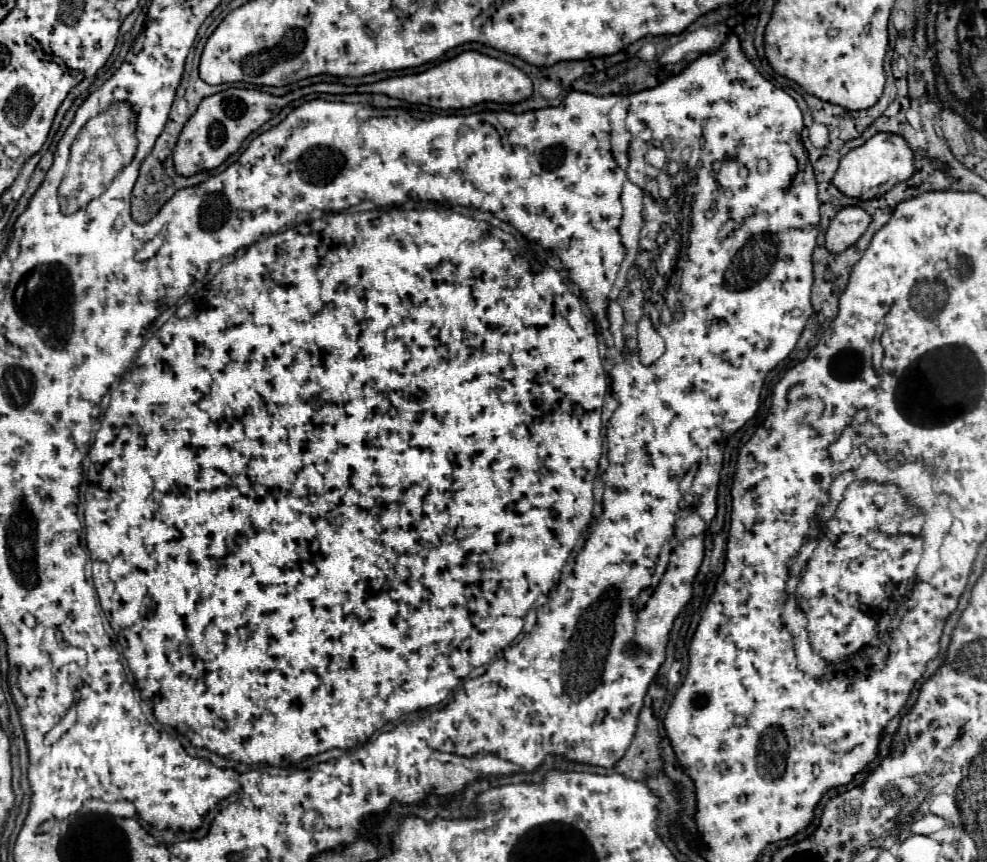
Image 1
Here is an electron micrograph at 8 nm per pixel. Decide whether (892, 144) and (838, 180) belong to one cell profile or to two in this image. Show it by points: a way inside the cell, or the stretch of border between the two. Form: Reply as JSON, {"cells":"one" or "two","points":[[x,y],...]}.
{"cells":"one","points":[[862,159]]}

